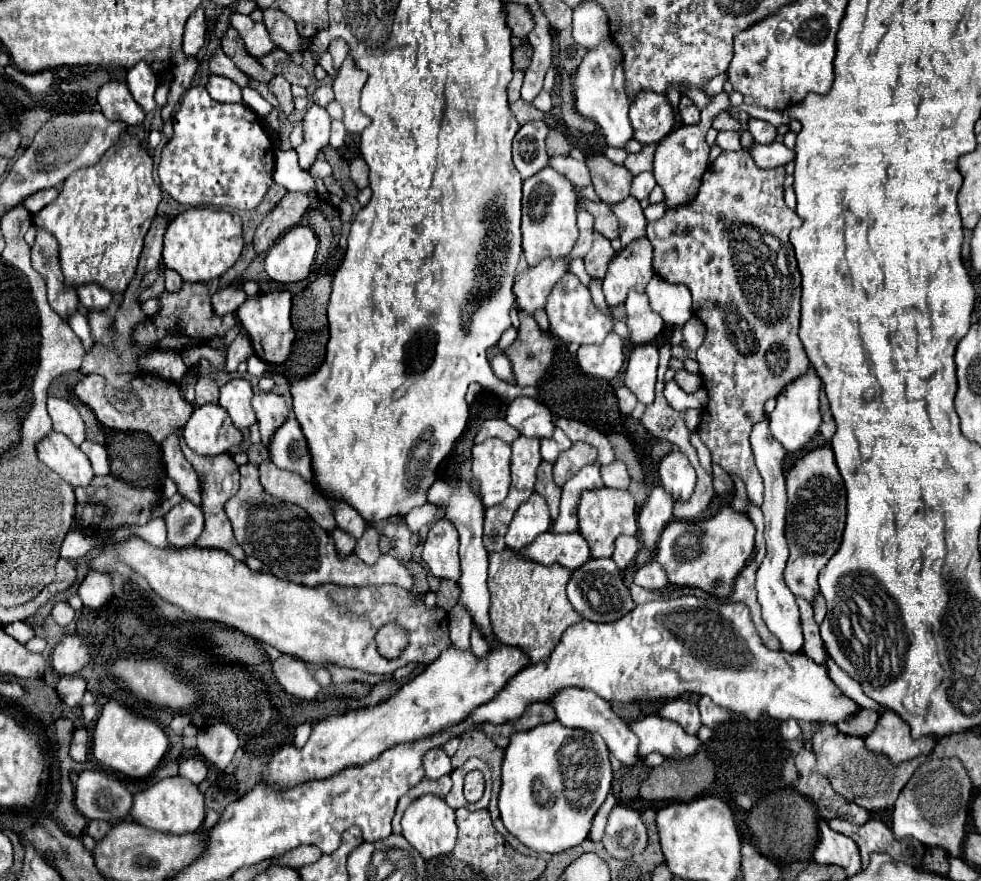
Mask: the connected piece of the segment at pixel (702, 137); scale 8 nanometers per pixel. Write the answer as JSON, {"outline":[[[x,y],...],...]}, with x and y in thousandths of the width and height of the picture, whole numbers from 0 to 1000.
{"outline":[[[735,103],[715,126],[715,137],[710,142],[695,142],[690,149],[684,149],[680,156],[676,156],[670,162],[666,199],[668,199],[670,208],[676,212],[678,228],[682,235],[692,235],[692,233],[708,226],[713,210],[715,210],[715,201],[721,192],[721,178],[723,178],[723,165],[720,161],[721,150],[725,146],[725,137],[741,121],[743,121],[743,108],[739,103]]]}

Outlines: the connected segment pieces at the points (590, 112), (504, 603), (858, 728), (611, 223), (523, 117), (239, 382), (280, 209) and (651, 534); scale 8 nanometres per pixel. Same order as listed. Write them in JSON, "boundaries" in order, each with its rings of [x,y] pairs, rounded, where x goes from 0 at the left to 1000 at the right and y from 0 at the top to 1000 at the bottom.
{"boundaries":[[[[623,42],[615,44],[615,49],[611,49],[609,53],[600,56],[594,62],[594,69],[588,78],[586,121],[594,133],[604,135],[613,144],[617,160],[621,165],[637,167],[637,162],[645,156],[643,140],[639,133],[641,119],[643,117],[637,106],[637,90],[635,90],[635,58],[631,56],[631,51]]],[[[515,621],[511,628],[498,630],[498,671],[501,671],[501,714],[503,721],[523,734],[531,734],[539,741],[541,753],[554,750],[562,743],[570,730],[574,716],[580,709],[592,705],[592,698],[582,689],[576,666],[584,648],[570,641],[551,641],[547,637],[527,630],[527,625]]],[[[876,805],[872,812],[867,812],[865,816],[861,818],[855,818],[853,821],[853,827],[863,832],[863,834],[876,834],[876,837],[882,837],[890,830],[892,821],[896,816],[896,809],[890,807],[890,805]]],[[[590,226],[590,230],[594,230],[594,235],[598,235],[602,240],[602,244],[607,246],[607,262],[617,267],[619,271],[631,269],[631,251],[629,251],[629,246],[621,233],[604,230],[598,226]]],[[[533,112],[521,117],[521,126],[525,128],[529,142],[539,140],[539,137],[551,137],[551,135],[554,135],[554,126],[545,124],[543,117],[537,117],[537,115],[533,115]]],[[[242,428],[235,430],[233,435],[229,435],[225,439],[225,451],[223,451],[223,460],[235,471],[238,482],[242,487],[250,487],[256,485],[262,473],[260,467],[256,462],[256,435],[250,428]]],[[[291,219],[286,230],[280,235],[280,240],[276,240],[262,258],[258,269],[260,287],[266,289],[274,285],[276,276],[280,276],[288,264],[301,258],[315,240],[315,235],[317,235],[317,228],[313,219]]],[[[668,553],[660,564],[657,573],[653,575],[649,589],[651,610],[655,612],[655,619],[668,625],[674,603],[684,589],[686,589],[686,564],[676,553]]]]}

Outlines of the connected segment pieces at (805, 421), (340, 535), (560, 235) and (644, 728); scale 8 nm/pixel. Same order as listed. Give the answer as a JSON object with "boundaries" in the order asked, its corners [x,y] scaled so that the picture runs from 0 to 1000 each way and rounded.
{"boundaries":[[[[825,414],[825,419],[814,426],[812,430],[808,430],[792,451],[792,462],[786,469],[786,494],[790,494],[790,498],[794,498],[794,503],[798,503],[798,507],[802,512],[812,512],[817,510],[835,487],[837,482],[837,469],[835,469],[835,446],[837,446],[837,430],[831,423],[829,414]]],[[[341,600],[339,603],[339,612],[341,612],[341,623],[344,623],[344,630],[348,632],[354,632],[358,630],[360,621],[362,621],[362,612],[358,612],[358,607],[354,607],[350,600]]],[[[556,190],[554,194],[545,196],[537,205],[533,205],[533,289],[537,294],[539,303],[545,303],[554,294],[574,294],[580,292],[584,285],[590,260],[586,253],[586,235],[588,235],[588,221],[584,217],[584,210],[574,203],[564,190]]],[[[670,812],[645,818],[643,827],[653,841],[651,843],[653,859],[670,852],[686,862],[696,862],[710,855],[710,850],[717,846],[708,834],[700,834],[696,827],[692,827],[690,821],[684,821]]]]}

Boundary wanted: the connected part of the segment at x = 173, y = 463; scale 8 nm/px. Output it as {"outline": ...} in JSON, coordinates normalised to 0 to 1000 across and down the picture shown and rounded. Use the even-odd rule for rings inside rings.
{"outline":[[[174,494],[166,501],[166,521],[170,530],[170,541],[180,548],[180,560],[187,562],[187,566],[203,575],[205,573],[205,546],[199,532],[187,519],[182,503],[180,503],[180,494]]]}

